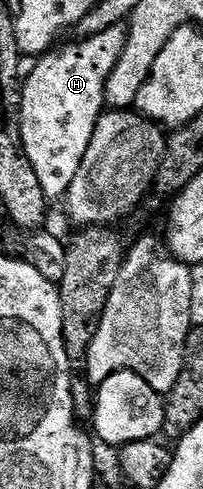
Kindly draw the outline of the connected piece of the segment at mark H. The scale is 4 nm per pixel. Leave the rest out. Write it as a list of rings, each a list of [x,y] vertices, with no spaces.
[[[117,24],[95,36],[79,39],[79,44],[70,44],[62,49],[59,47],[43,55],[35,63],[39,64],[31,70],[30,77],[27,80],[25,77],[21,85],[22,150],[32,170],[36,170],[36,178],[40,178],[40,186],[48,198],[65,197],[66,191],[72,186],[72,178],[76,178],[76,170],[80,170],[80,162],[84,162],[92,134],[107,107],[106,83],[126,45],[126,29],[126,24]]]

